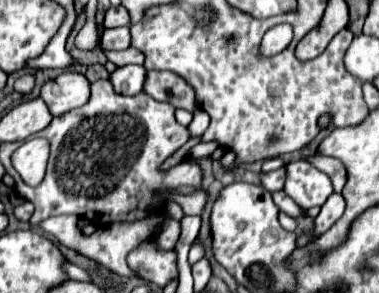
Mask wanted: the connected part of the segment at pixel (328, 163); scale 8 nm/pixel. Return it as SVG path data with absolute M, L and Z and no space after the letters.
M316 154L316 156L310 158L310 164L314 164L318 170L322 170L324 174L330 176L330 180L334 184L334 192L340 192L344 188L344 184L346 184L346 170L344 170L340 160Z

